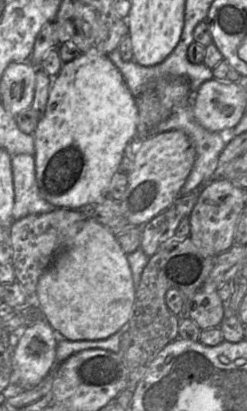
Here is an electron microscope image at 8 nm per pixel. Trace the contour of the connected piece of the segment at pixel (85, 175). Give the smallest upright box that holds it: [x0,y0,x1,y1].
[33,53,138,210]

